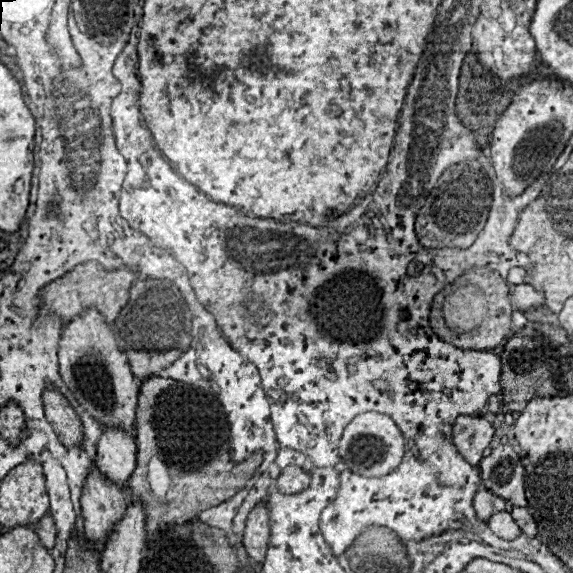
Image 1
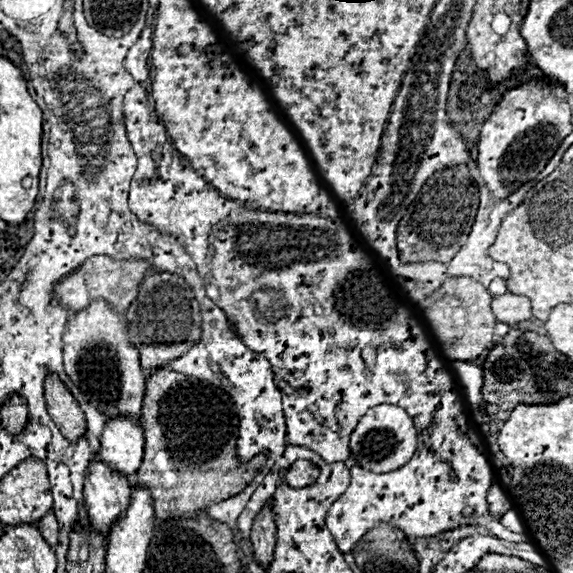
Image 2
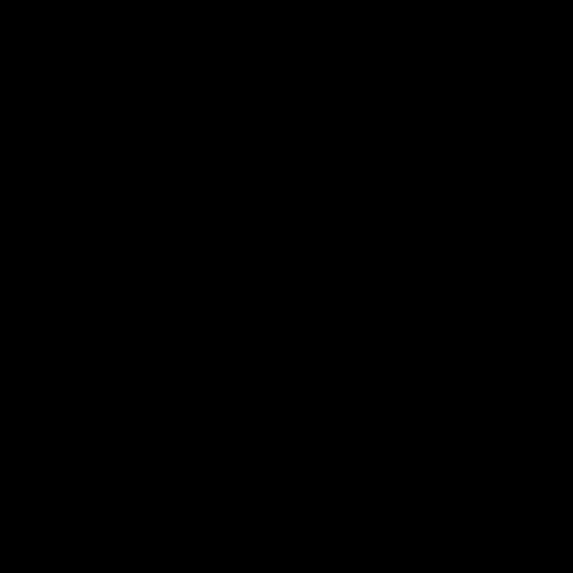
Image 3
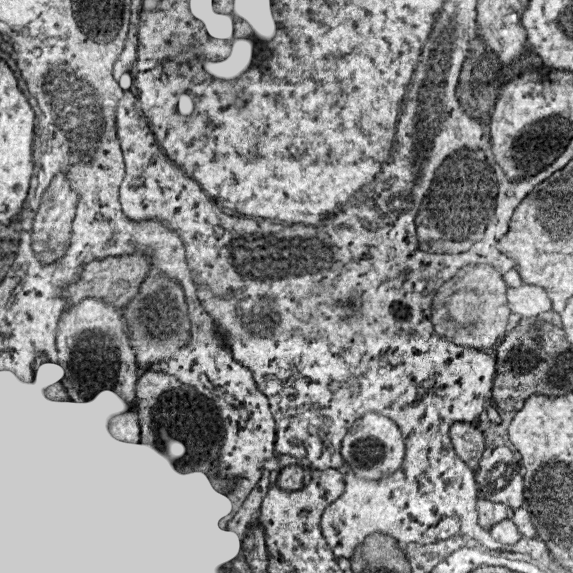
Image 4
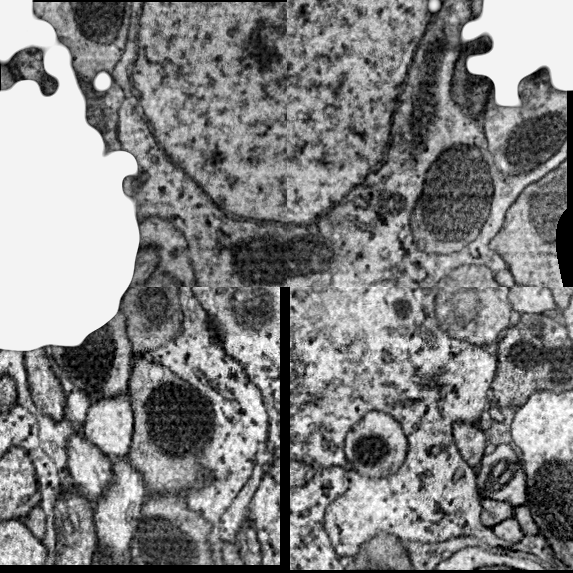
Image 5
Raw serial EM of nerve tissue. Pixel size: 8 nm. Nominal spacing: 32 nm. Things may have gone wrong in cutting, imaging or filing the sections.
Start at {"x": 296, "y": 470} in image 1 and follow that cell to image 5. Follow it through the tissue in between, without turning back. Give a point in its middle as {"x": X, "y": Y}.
{"x": 295, "y": 474}

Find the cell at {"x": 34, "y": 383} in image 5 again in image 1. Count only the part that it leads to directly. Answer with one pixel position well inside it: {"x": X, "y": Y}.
{"x": 69, "y": 429}

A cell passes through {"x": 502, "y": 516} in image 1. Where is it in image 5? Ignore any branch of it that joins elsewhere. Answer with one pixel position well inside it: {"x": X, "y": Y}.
{"x": 510, "y": 531}

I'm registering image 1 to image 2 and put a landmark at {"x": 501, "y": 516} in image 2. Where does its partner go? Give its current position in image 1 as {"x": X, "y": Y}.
{"x": 488, "y": 524}

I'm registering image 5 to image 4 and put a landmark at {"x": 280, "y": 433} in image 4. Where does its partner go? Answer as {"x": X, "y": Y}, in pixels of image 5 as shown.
{"x": 273, "y": 425}

